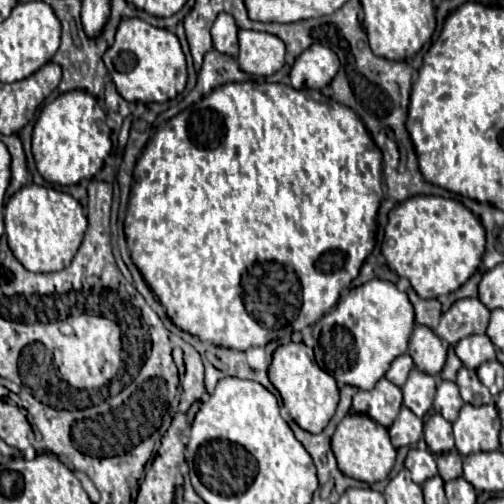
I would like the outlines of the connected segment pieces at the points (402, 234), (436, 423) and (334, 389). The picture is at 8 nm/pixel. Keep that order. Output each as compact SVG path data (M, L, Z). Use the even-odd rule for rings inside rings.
M412 196L390 210L382 254L398 276L410 280L420 298L438 298L458 290L476 272L484 242L480 220L462 202L442 196Z
M432 414L426 418L424 434L426 434L426 444L432 454L448 452L454 448L452 424L448 420L444 420L440 414Z
M290 342L286 346L278 346L276 352L272 354L268 378L280 392L282 402L288 408L292 420L302 430L308 430L312 434L318 434L320 430L324 430L324 426L330 422L338 406L338 386L330 374L326 374L324 370L320 370L320 366L316 366L312 348L308 348L302 342L300 344Z

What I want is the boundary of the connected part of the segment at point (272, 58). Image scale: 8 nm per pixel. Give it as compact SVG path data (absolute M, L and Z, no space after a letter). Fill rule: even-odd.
M240 30L238 64L248 74L270 76L284 66L286 48L280 38L256 30Z

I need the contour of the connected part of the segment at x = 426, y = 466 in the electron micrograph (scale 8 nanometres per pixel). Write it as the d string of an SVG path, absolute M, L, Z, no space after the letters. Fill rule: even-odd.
M410 448L408 456L406 456L406 468L410 470L412 480L416 484L422 484L424 480L438 474L434 456L428 450L420 450L420 448Z

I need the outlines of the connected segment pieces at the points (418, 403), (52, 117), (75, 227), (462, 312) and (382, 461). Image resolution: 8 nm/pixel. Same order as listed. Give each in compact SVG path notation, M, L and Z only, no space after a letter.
M414 368L406 384L402 386L404 406L408 406L416 416L424 418L432 410L434 392L436 392L436 378Z
M84 90L64 92L42 108L32 134L32 152L36 168L46 182L70 186L84 178L92 178L102 168L110 150L112 140L106 112L98 106L98 100L92 94Z
M28 184L10 196L4 208L8 246L18 262L30 272L58 272L70 266L88 226L84 208L70 194Z
M462 298L442 314L436 334L448 344L456 344L470 334L484 334L488 320L490 310L478 298Z
M356 412L346 414L342 422L336 426L336 432L332 436L332 450L338 460L338 468L346 476L368 484L384 480L390 474L396 460L396 448L390 442L390 434L386 426L374 422L366 414L356 414Z

